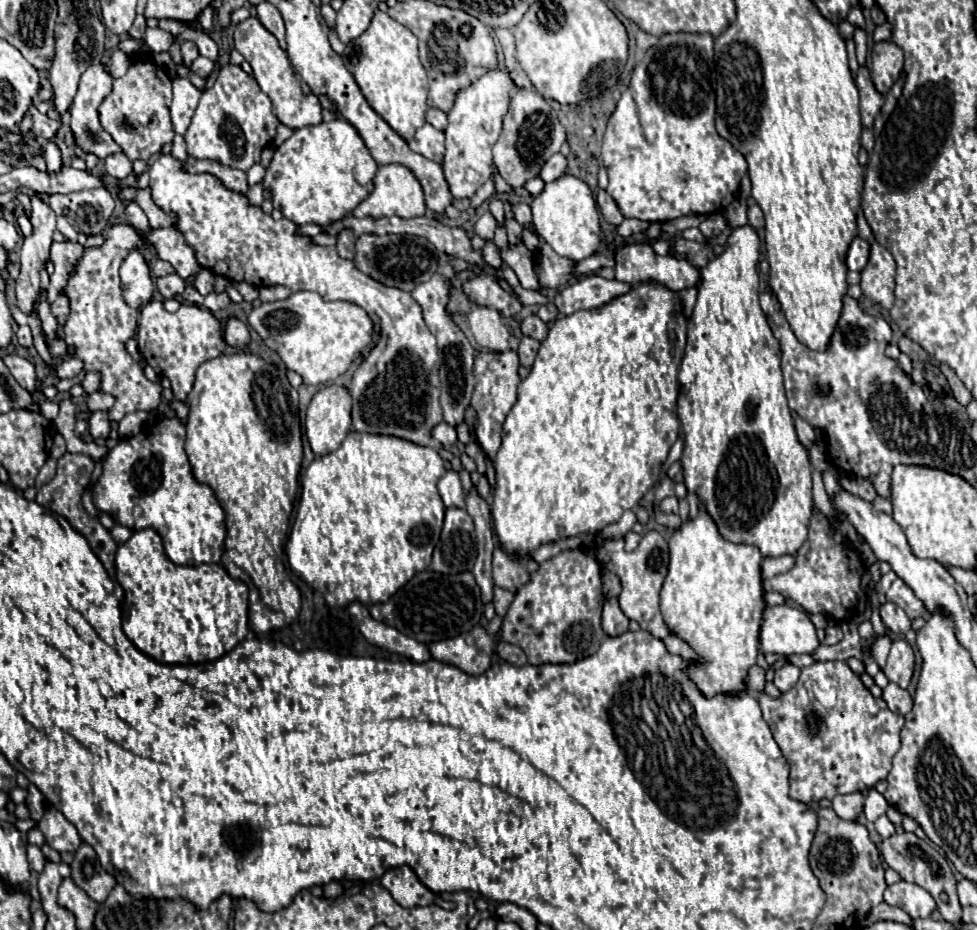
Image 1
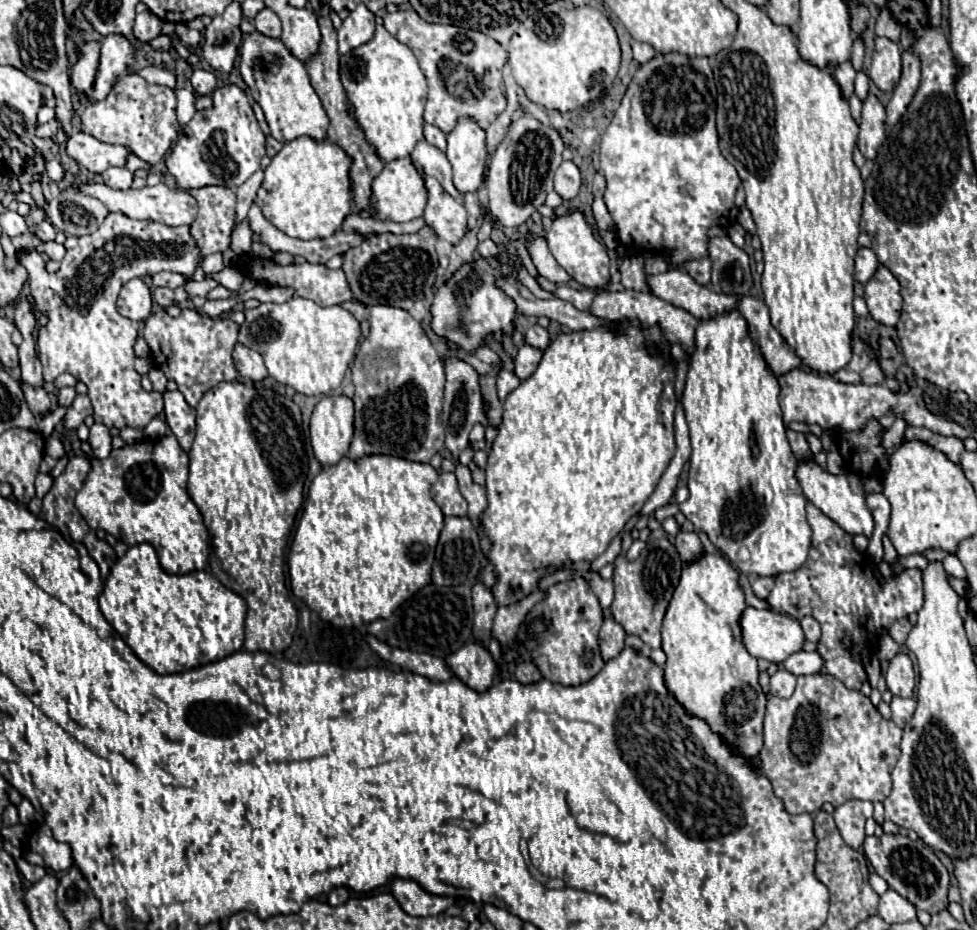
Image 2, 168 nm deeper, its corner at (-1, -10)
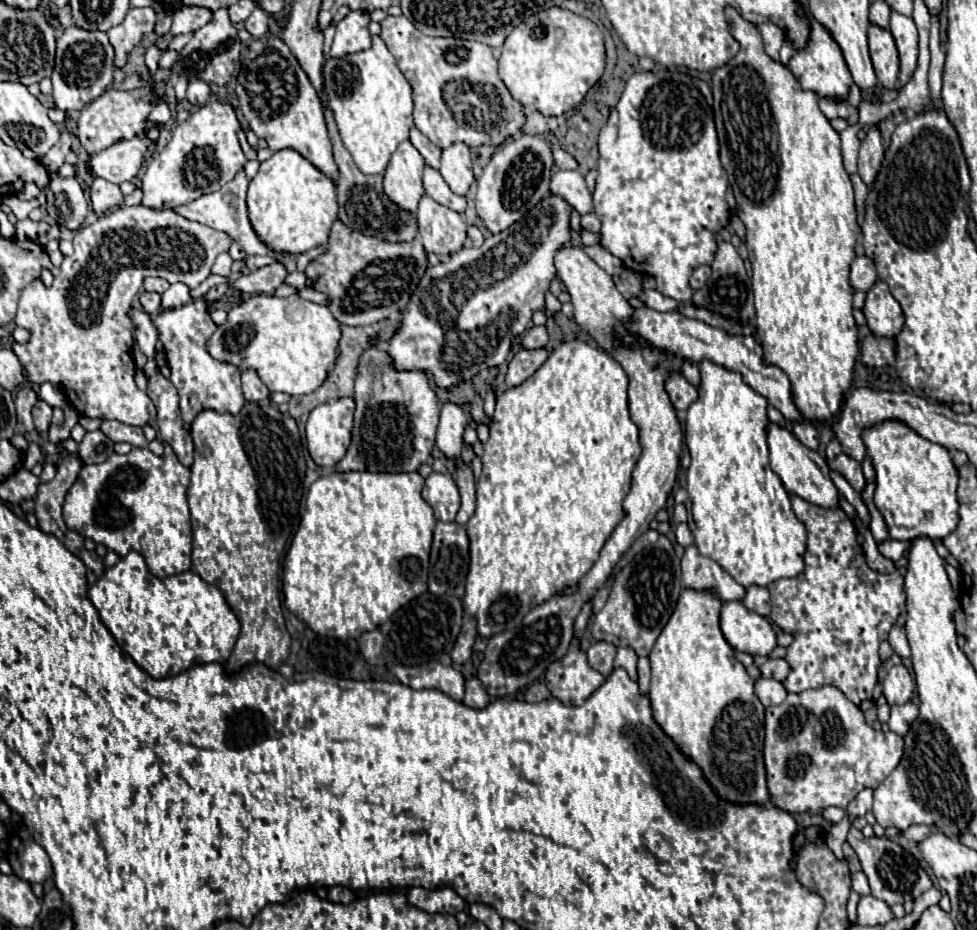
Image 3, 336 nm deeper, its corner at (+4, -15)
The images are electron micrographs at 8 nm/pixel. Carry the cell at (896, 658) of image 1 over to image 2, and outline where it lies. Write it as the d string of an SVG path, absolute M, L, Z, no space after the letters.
M899 652L887 668L885 674L887 680L887 688L895 694L895 696L913 696L913 688L915 688L915 670L913 670L913 662L907 654Z

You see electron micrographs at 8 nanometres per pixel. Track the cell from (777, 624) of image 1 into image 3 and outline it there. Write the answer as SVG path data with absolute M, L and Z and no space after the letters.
M740 601L722 603L720 629L736 651L770 655L770 651L776 647L776 633L770 623L762 615L748 611Z

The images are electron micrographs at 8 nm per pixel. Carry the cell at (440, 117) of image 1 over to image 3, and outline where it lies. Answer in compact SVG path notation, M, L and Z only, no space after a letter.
M416 127L410 129L410 141L420 151L420 155L424 157L428 167L432 167L432 169L440 167L440 149L426 135L422 135Z

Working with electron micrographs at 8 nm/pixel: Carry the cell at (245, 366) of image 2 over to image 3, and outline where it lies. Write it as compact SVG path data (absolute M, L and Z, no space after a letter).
M254 371L242 373L242 391L244 391L246 401L254 401L254 403L264 401L270 395L268 387L264 387L264 383L258 379L258 375Z

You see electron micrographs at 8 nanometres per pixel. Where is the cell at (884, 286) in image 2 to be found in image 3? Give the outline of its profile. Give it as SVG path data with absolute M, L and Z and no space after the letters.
M878 281L868 291L862 311L868 319L870 331L876 337L894 339L904 327L904 313L900 309L900 303L892 297L892 293L884 281Z

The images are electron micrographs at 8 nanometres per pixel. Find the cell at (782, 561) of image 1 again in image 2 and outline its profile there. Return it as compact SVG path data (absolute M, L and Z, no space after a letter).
M757 576L757 578L751 578L751 588L755 592L755 596L759 598L767 598L771 588L773 588L773 578L771 576Z

